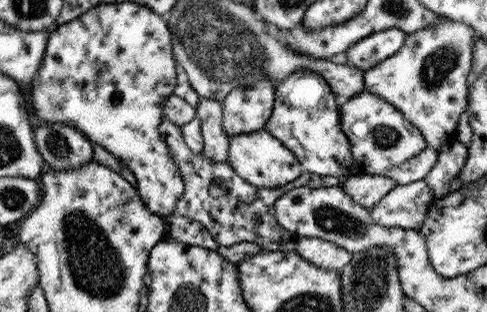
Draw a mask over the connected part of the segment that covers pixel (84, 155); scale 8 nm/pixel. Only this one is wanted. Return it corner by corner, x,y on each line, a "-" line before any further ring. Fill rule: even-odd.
42,121
33,135
36,150
48,169
73,170
92,159
92,143
72,125

